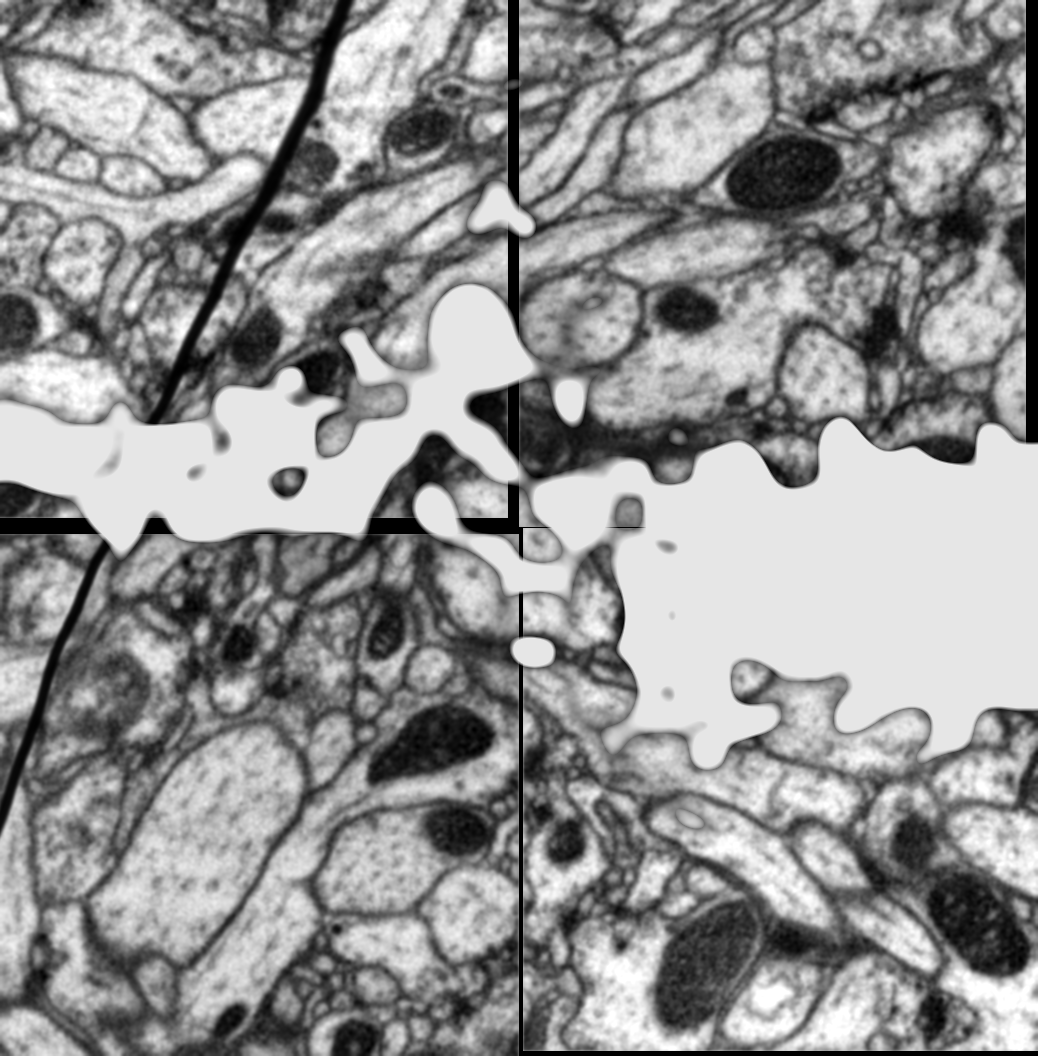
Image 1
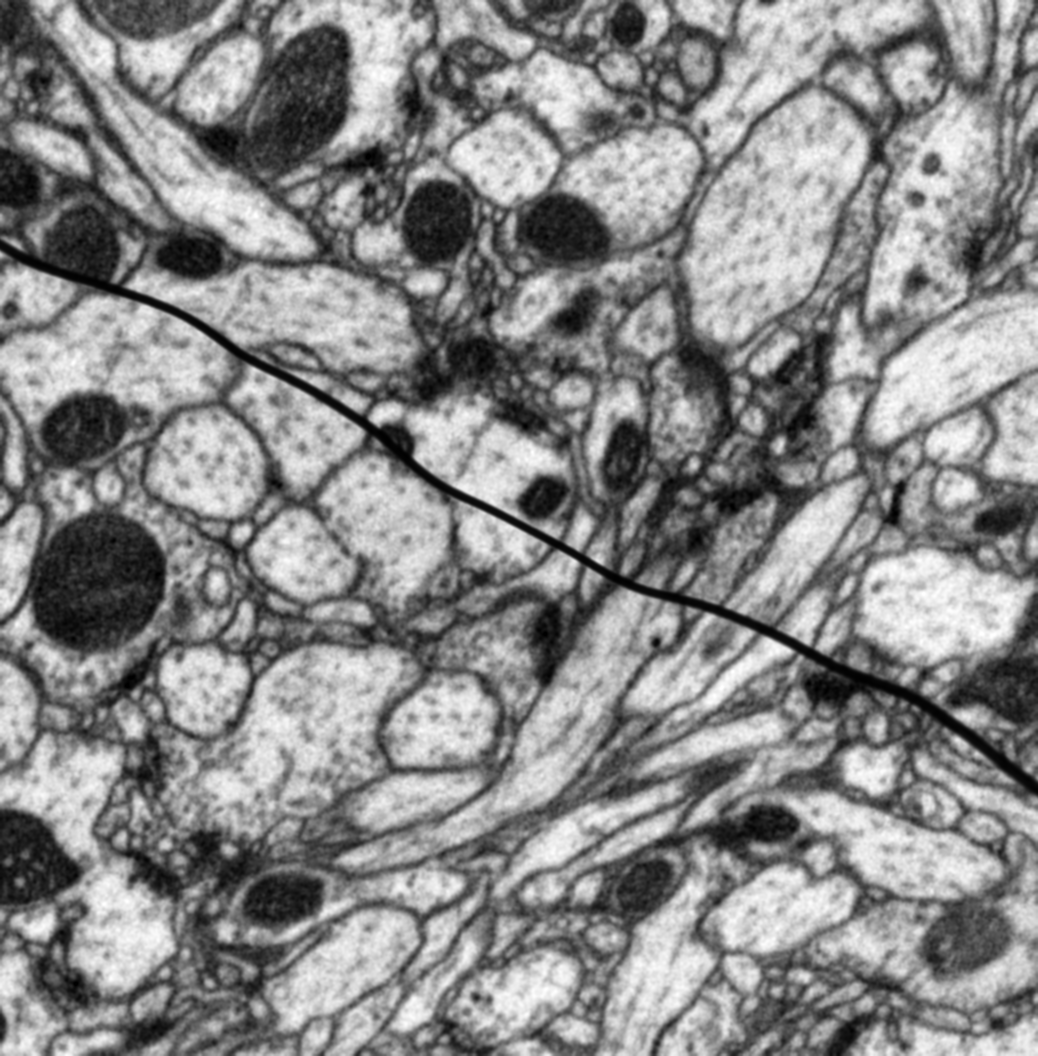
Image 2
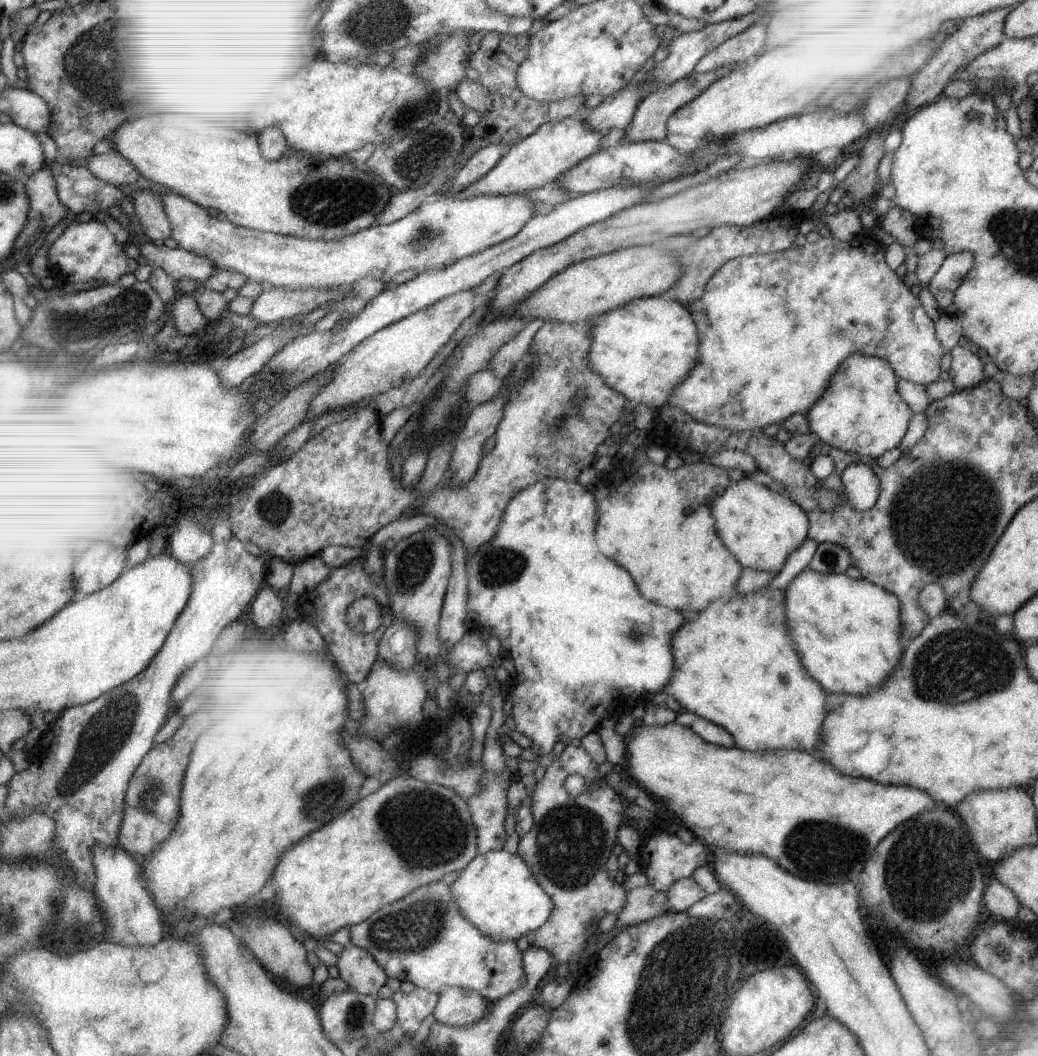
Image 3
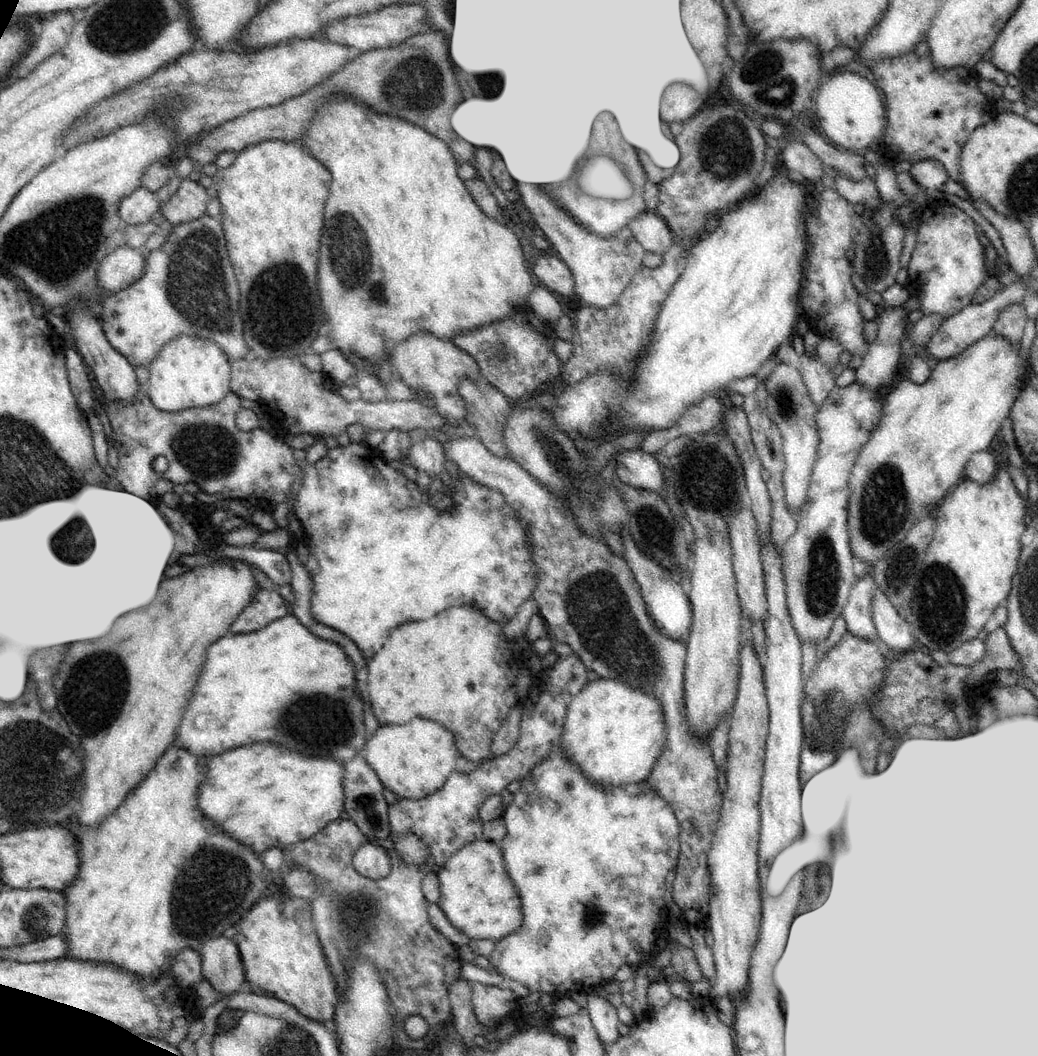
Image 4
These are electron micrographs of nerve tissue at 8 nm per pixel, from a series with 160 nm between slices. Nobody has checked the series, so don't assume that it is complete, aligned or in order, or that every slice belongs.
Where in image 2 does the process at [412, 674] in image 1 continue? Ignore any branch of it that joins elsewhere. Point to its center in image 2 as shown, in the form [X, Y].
[576, 391]

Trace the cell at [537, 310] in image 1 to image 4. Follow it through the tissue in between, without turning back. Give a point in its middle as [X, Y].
[615, 731]

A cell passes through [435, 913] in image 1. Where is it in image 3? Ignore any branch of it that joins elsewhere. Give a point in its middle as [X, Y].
[495, 893]

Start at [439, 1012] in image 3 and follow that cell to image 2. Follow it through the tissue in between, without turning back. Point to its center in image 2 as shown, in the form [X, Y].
[464, 12]

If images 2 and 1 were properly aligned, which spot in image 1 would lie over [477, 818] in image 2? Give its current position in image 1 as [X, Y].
[575, 234]

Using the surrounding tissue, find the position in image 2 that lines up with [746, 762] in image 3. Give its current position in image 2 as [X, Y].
[264, 328]

